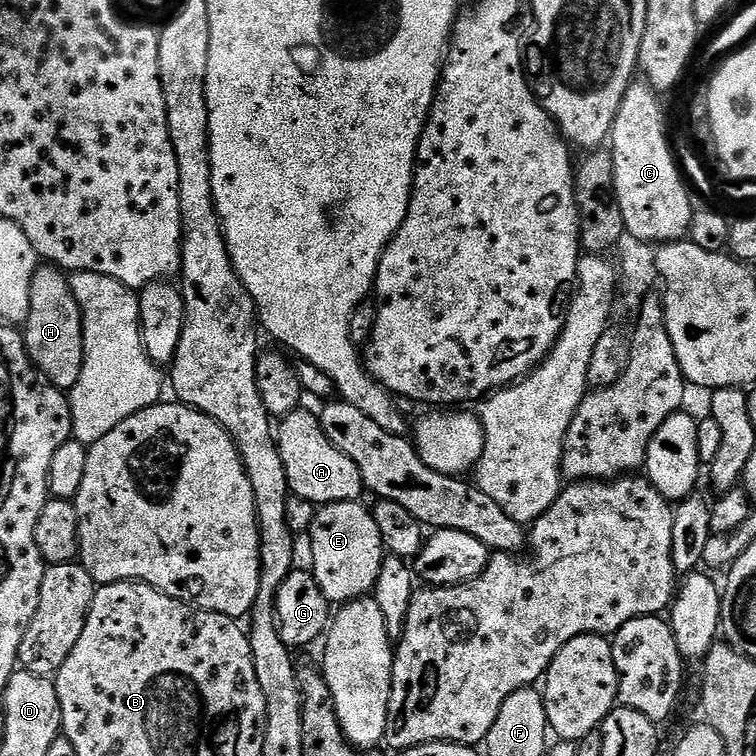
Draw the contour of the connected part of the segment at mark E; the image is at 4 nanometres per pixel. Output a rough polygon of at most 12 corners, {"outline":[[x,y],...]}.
{"outline":[[360,502],[317,507],[310,571],[332,606],[367,597],[386,557]]}

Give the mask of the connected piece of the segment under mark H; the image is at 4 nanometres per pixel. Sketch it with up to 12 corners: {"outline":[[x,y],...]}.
{"outline":[[37,267],[22,335],[32,364],[71,391],[84,330],[69,277]]}

